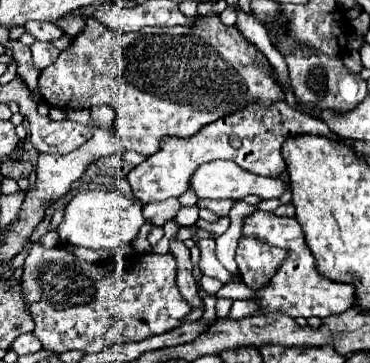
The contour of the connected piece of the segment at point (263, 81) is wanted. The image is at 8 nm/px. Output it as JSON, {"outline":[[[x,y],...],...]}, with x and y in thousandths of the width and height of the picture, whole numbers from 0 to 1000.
{"outline":[[[532,44],[527,50],[527,77],[489,77],[489,72],[468,72],[468,77],[430,77],[430,94],[414,94],[414,116],[397,116],[397,99],[408,94],[332,94],[332,99],[316,99],[300,77],[257,61],[257,55],[235,55],[230,66],[230,83],[219,94],[208,94],[197,105],[197,121],[170,138],[159,149],[159,160],[111,193],[111,209],[105,209],[105,259],[111,270],[122,275],[122,287],[132,287],[138,298],[165,298],[165,303],[241,303],[251,292],[300,292],[311,303],[311,358],[316,358],[316,375],[327,386],[327,402],[332,413],[365,413],[386,430],[408,430],[419,419],[435,413],[435,386],[451,375],[451,369],[473,369],[473,375],[489,375],[489,380],[511,380],[516,369],[527,369],[532,358],[543,358],[549,347],[624,314],[624,309],[641,309],[641,303],[657,303],[668,287],[678,281],[700,281],[711,292],[743,281],[743,275],[765,275],[765,248],[749,237],[749,226],[727,209],[727,171],[722,160],[684,127],[673,121],[651,88],[630,72],[630,77],[614,77],[597,66],[597,55],[586,44],[570,44],[570,50],[543,50]]]}

